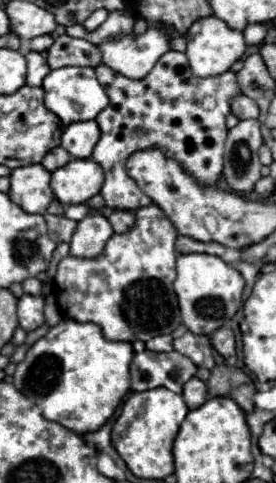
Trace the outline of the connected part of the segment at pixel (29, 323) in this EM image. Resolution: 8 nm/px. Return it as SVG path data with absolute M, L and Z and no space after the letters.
M23 295L17 305L17 315L19 315L19 325L25 331L33 331L37 327L45 325L45 315L43 315L45 299L41 295Z

